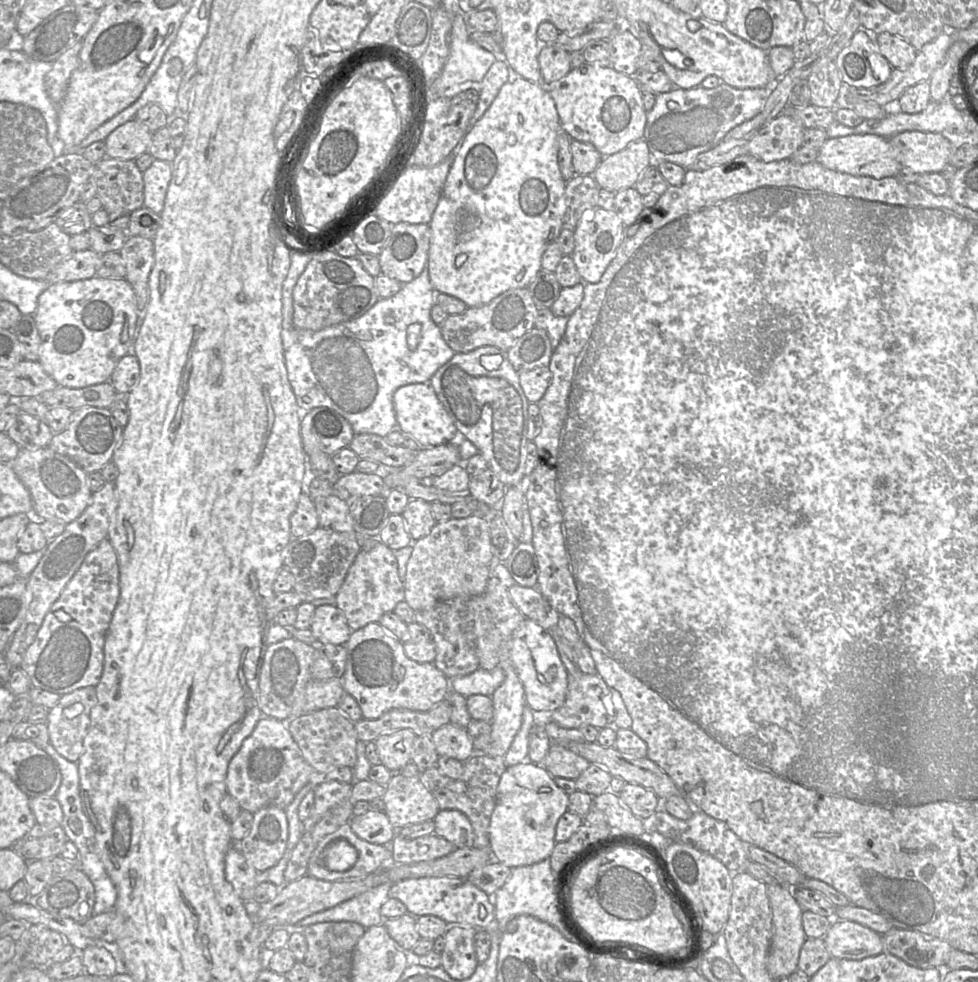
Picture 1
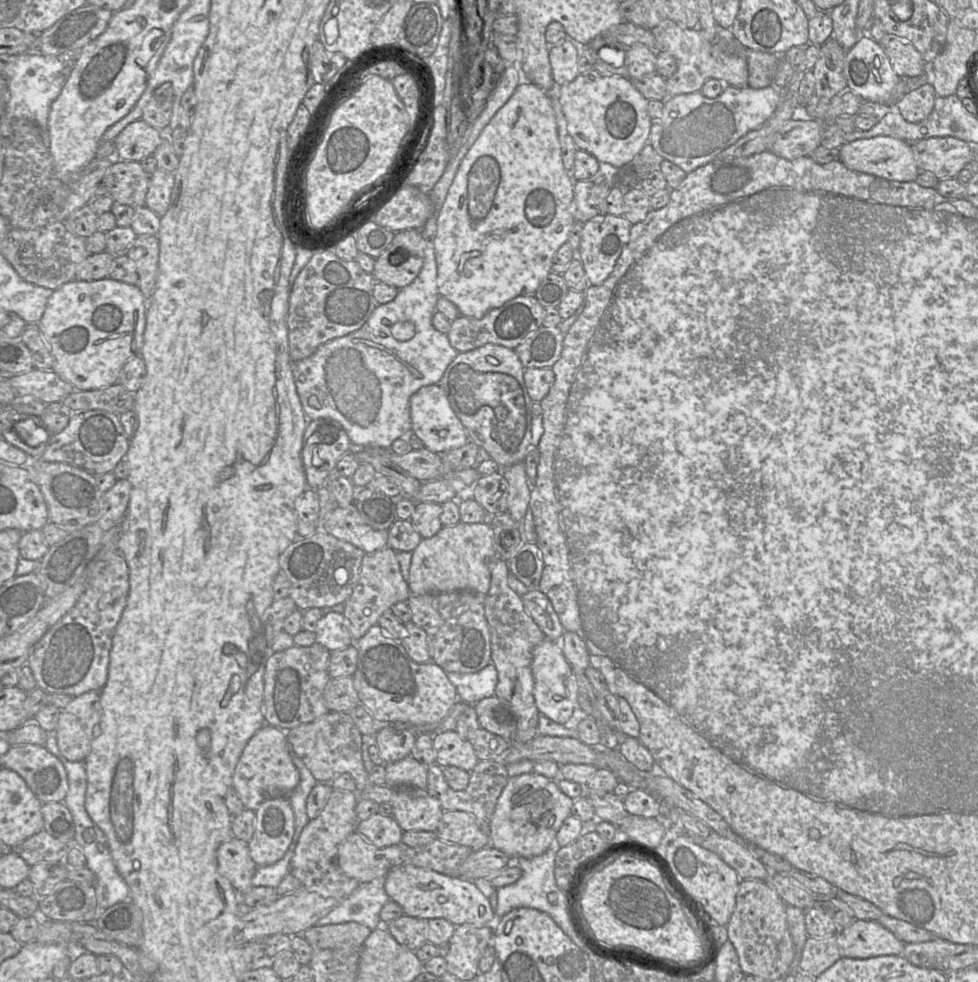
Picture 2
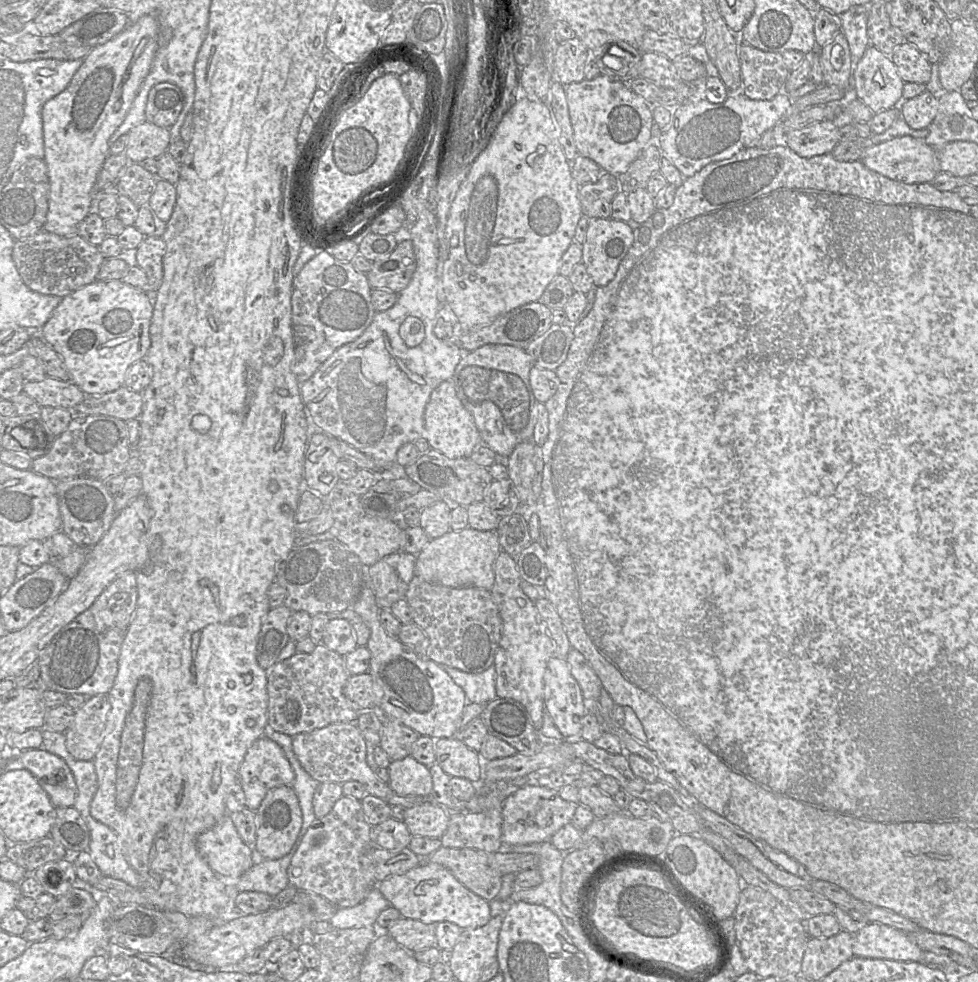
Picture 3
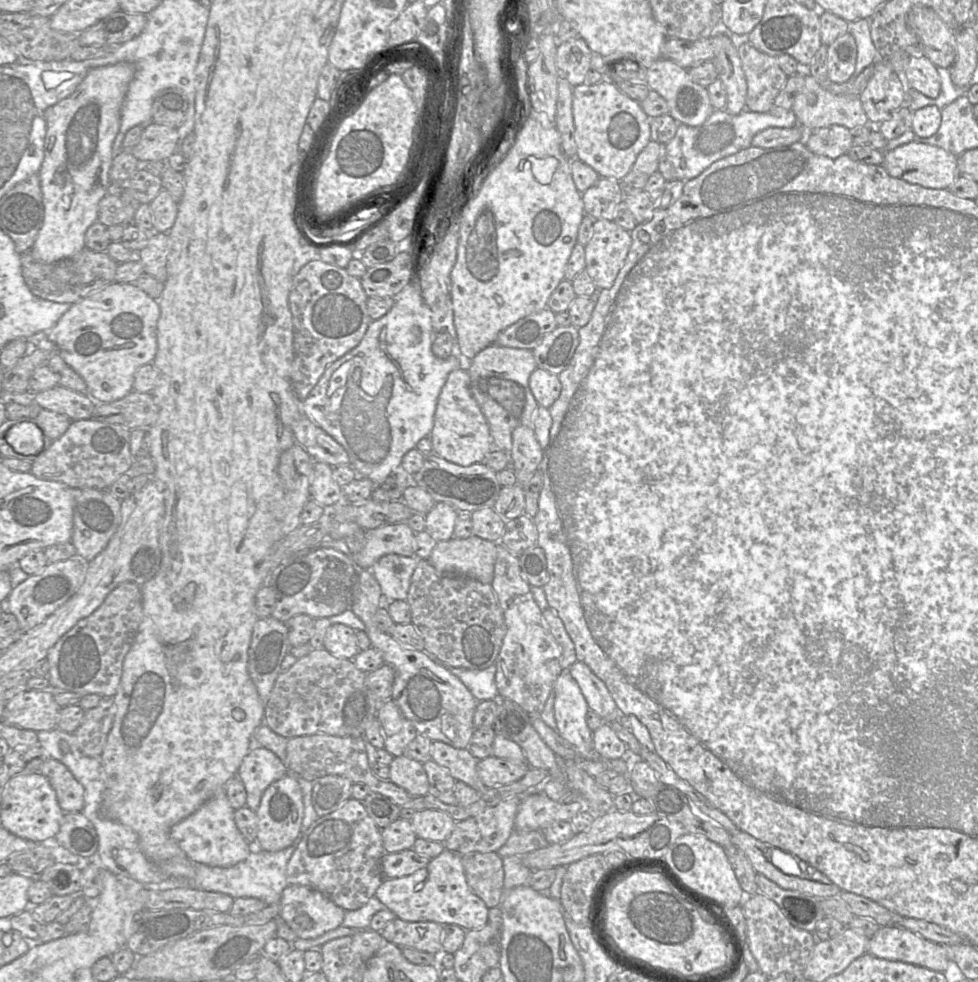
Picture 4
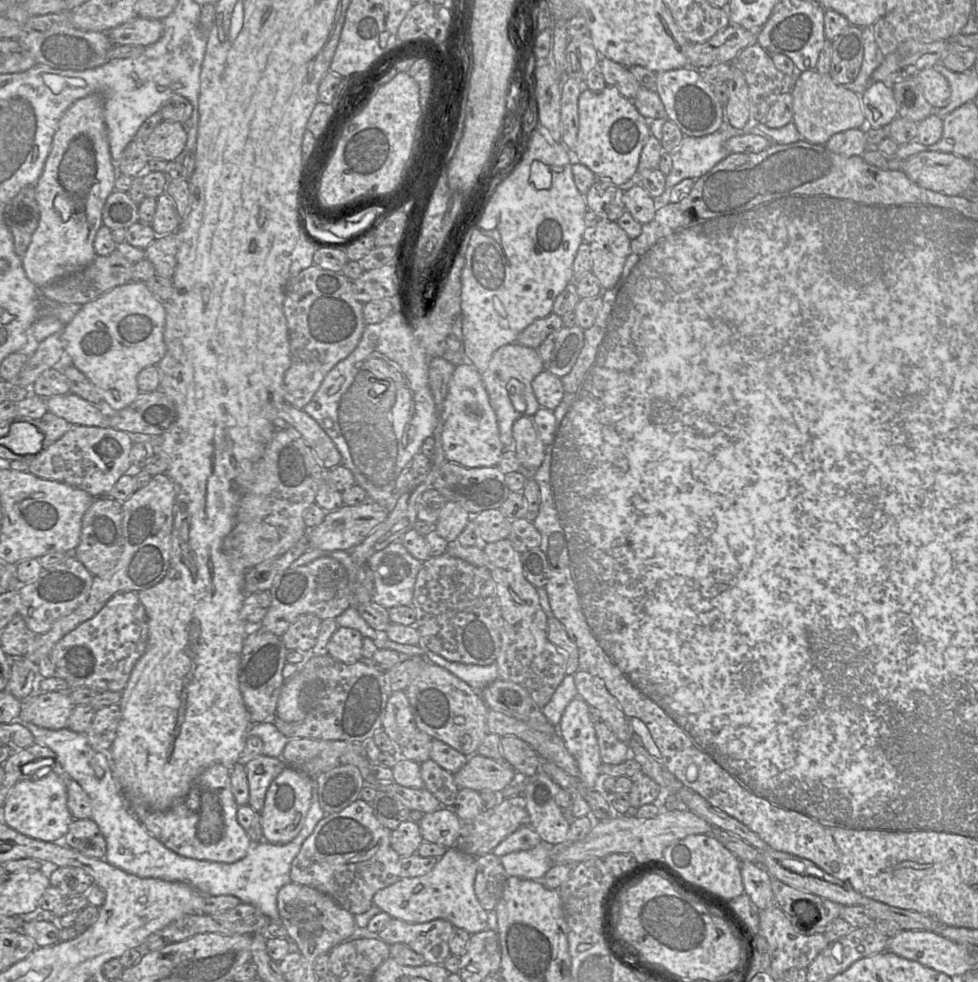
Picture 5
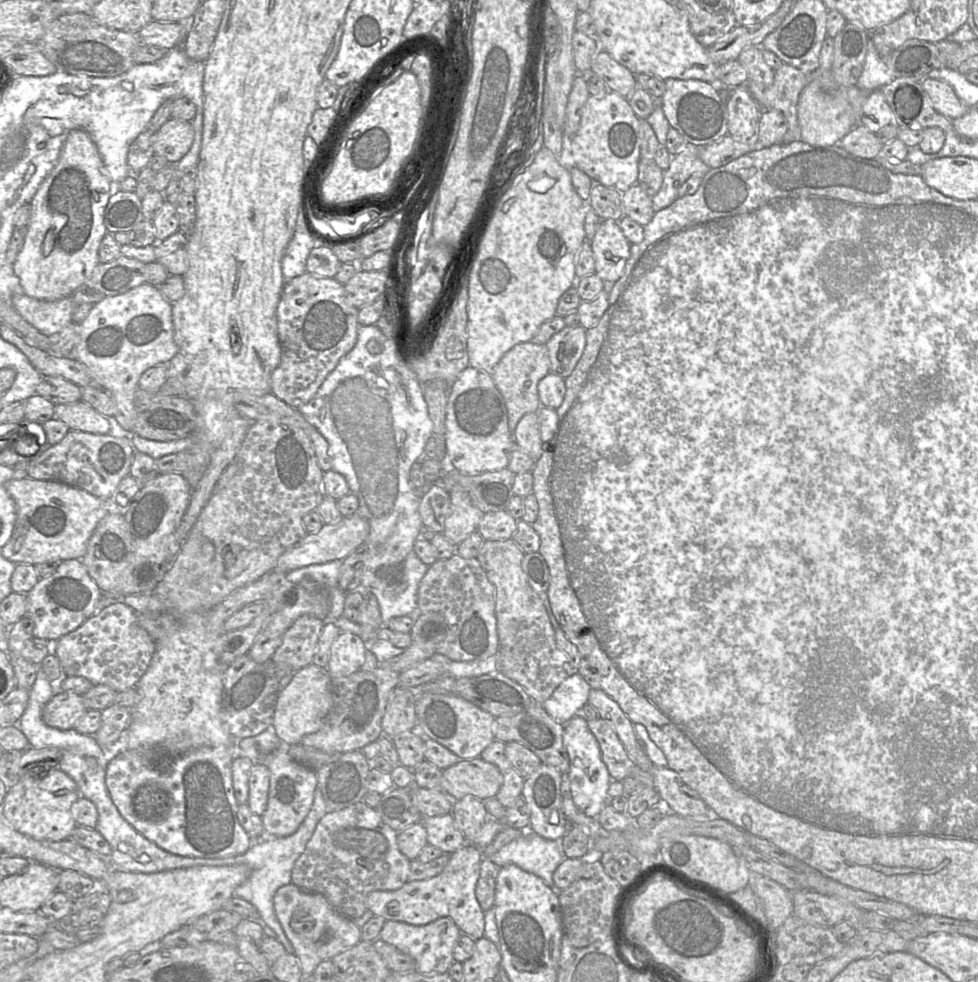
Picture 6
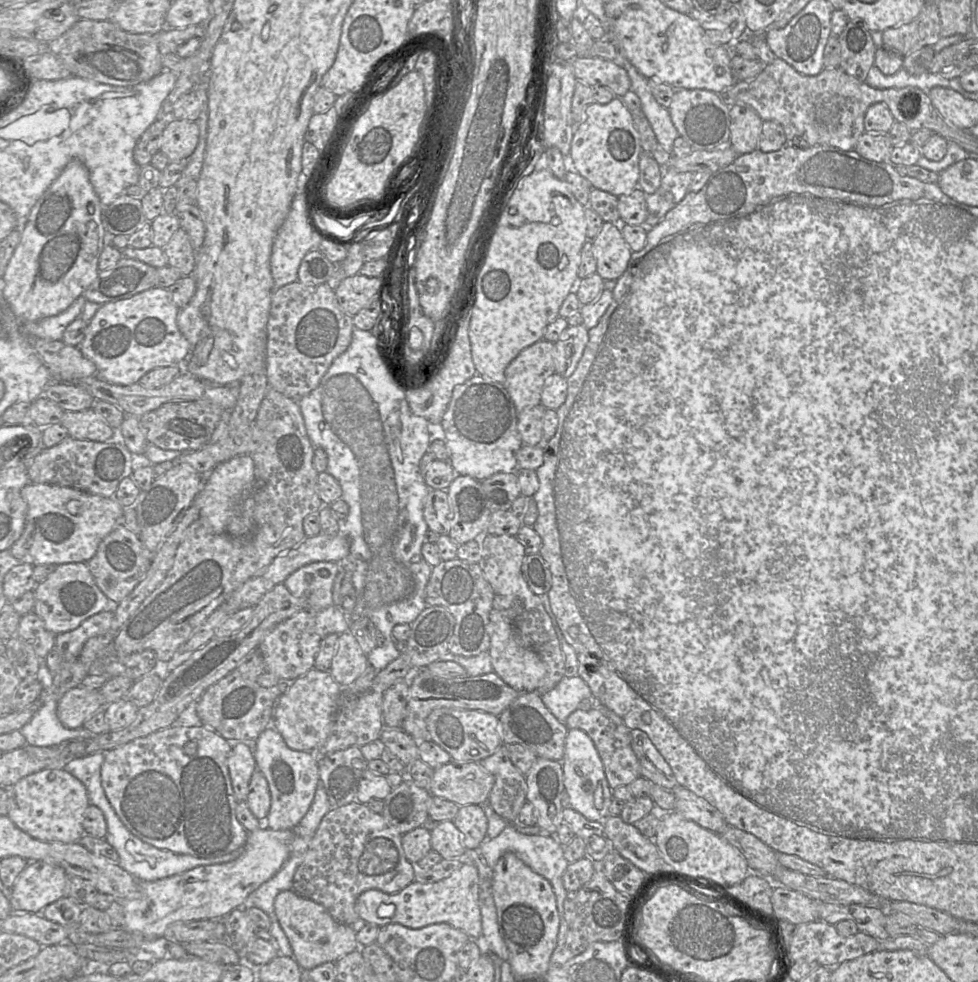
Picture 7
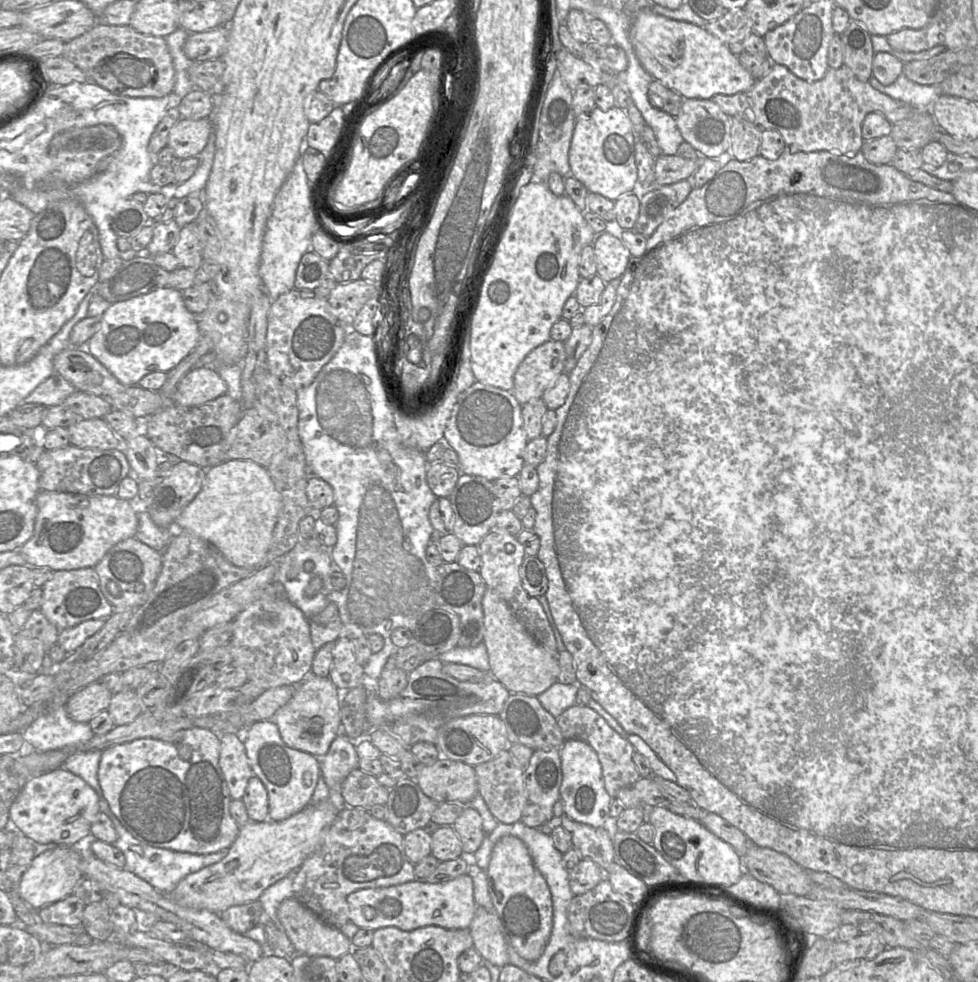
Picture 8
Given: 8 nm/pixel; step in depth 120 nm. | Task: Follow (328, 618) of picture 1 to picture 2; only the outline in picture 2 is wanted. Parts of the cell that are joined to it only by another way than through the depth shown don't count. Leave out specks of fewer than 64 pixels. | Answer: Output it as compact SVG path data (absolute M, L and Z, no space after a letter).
M329 612L317 623L316 642L331 651L345 650L353 644L349 621L341 613Z

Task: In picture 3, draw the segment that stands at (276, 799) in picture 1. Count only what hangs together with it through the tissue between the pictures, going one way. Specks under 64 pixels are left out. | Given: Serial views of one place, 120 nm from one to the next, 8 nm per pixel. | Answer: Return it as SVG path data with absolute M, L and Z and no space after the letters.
M266 736L258 738L247 750L239 767L239 783L245 794L245 807L256 811L267 791L284 785L291 785L294 780L293 769L282 748Z

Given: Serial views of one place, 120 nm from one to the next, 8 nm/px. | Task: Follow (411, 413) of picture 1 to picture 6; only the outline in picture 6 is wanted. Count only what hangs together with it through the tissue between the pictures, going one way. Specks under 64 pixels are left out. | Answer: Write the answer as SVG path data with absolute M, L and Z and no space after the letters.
M468 366L450 386L445 439L450 463L463 474L478 475L507 468L510 453L516 445L508 428L504 399L489 373Z

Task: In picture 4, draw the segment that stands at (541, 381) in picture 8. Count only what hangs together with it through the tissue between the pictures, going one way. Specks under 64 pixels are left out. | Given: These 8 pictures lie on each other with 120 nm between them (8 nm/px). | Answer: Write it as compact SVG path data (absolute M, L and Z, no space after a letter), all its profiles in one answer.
M497 344L484 348L472 359L468 370L470 391L488 422L493 448L510 452L513 430L520 425L532 427L538 403L530 390L529 379L536 368L531 350Z

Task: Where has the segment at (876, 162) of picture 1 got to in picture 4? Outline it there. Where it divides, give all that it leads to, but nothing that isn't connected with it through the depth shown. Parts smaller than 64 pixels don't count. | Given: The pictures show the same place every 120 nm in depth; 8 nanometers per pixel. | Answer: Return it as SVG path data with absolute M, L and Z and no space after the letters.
M910 142L891 151L883 151L884 160L881 166L894 178L910 184L917 184L929 189L948 189L960 175L957 156L931 145Z

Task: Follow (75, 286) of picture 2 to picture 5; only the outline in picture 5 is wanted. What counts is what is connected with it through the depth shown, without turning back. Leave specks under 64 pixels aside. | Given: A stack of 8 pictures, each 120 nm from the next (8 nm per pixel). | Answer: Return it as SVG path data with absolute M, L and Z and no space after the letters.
M129 282L117 286L84 304L61 331L68 362L82 372L98 389L103 404L109 411L129 406L139 395L138 374L148 366L157 366L166 353L163 339L166 312L164 303L156 298L145 283Z

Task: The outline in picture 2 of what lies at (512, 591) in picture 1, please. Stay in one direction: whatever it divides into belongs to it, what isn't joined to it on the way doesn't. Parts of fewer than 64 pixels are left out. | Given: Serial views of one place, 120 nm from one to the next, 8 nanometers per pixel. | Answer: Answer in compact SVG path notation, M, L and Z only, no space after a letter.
M529 590L521 598L525 611L540 627L545 638L561 642L565 629L549 598L540 590Z

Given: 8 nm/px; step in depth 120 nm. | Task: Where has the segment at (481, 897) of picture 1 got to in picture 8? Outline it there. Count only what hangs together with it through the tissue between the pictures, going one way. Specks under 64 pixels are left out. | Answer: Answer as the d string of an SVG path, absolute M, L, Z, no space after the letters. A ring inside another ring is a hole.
M468 873L445 883L433 884L414 879L395 886L361 889L347 897L347 904L349 920L359 928L372 931L389 926L412 931L430 925L450 930L469 929L477 908L473 880ZM366 907L376 910L376 916L371 920L364 916Z

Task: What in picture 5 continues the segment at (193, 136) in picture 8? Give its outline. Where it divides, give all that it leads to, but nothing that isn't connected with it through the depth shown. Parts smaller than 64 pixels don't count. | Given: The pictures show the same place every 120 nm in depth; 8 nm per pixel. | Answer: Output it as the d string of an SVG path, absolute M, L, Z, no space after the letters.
M162 121L146 138L146 150L150 158L173 162L187 142L184 123Z

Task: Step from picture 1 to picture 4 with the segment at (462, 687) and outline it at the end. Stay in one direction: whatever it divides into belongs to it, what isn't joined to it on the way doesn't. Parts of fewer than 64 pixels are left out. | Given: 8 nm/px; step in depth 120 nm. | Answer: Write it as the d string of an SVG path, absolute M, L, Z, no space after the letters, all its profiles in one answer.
M427 653L427 656L438 666L448 670L456 676L475 697L480 701L488 701L500 699L498 697L498 689L495 682L496 666L491 665L484 670L474 670L466 668L457 668L448 665L441 661L432 653Z

